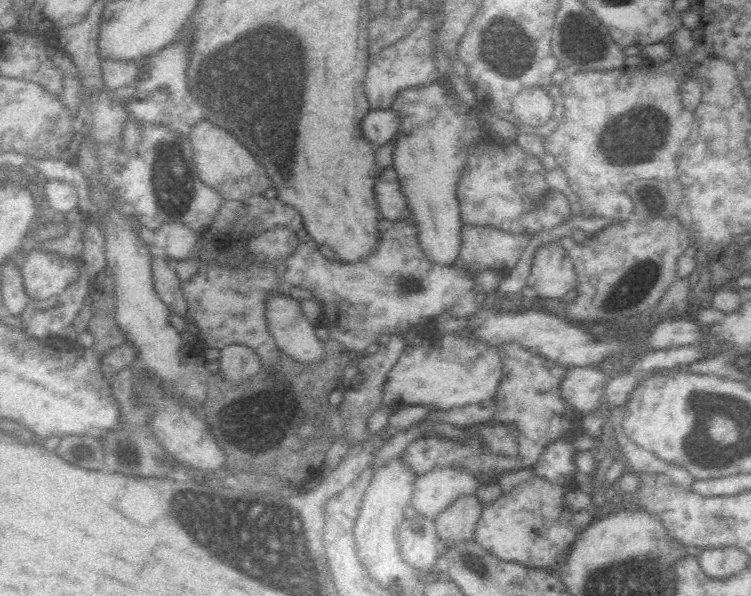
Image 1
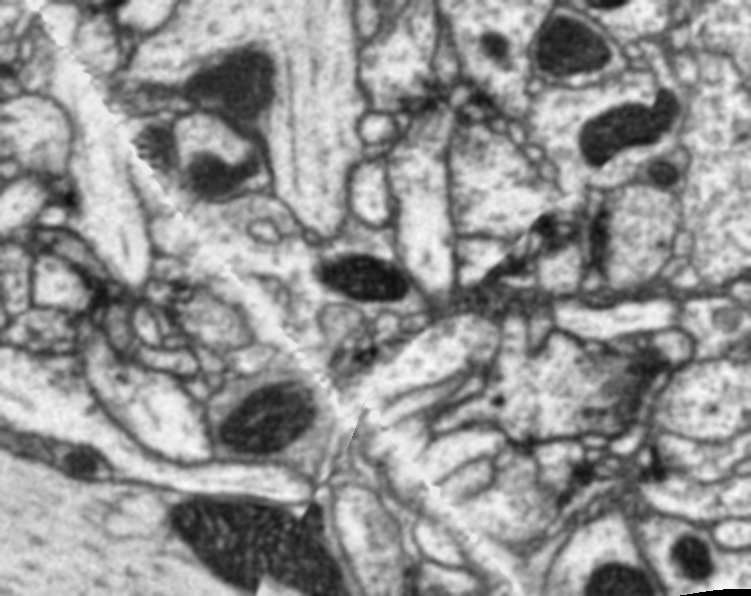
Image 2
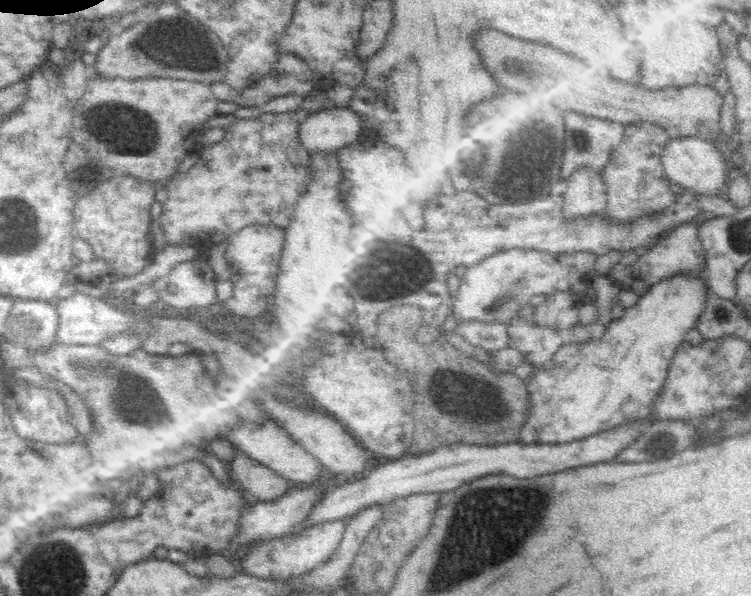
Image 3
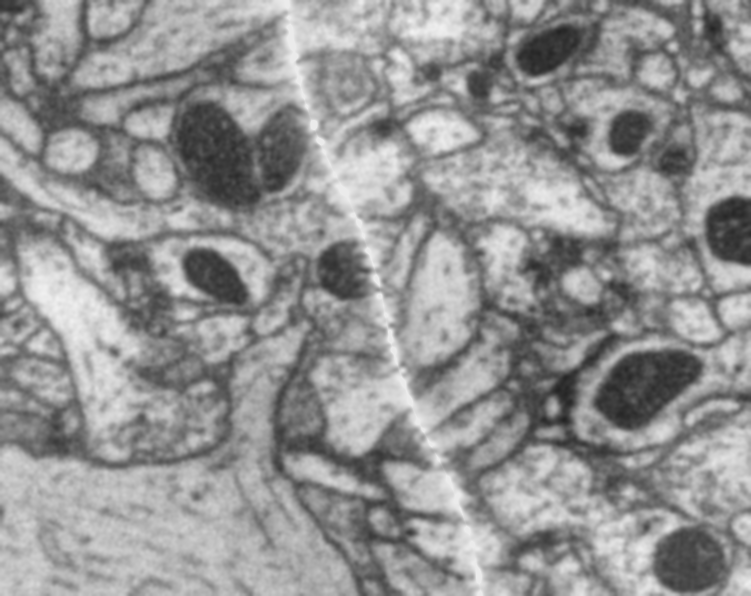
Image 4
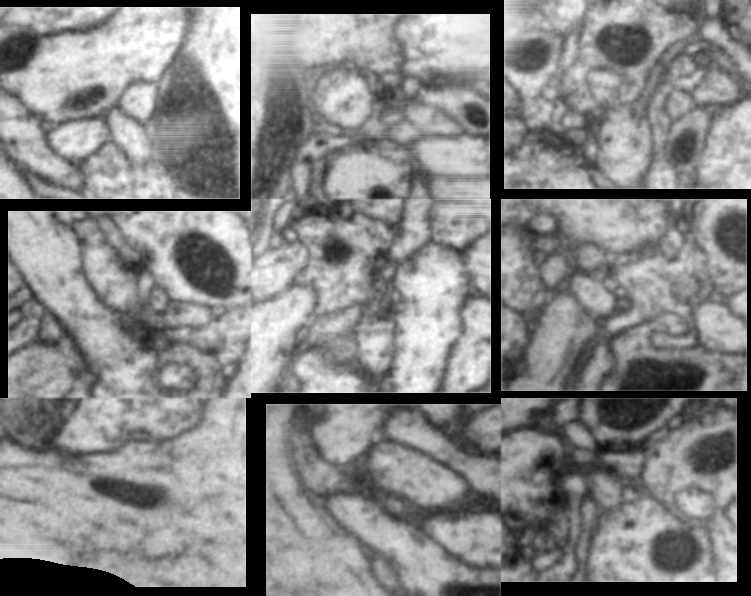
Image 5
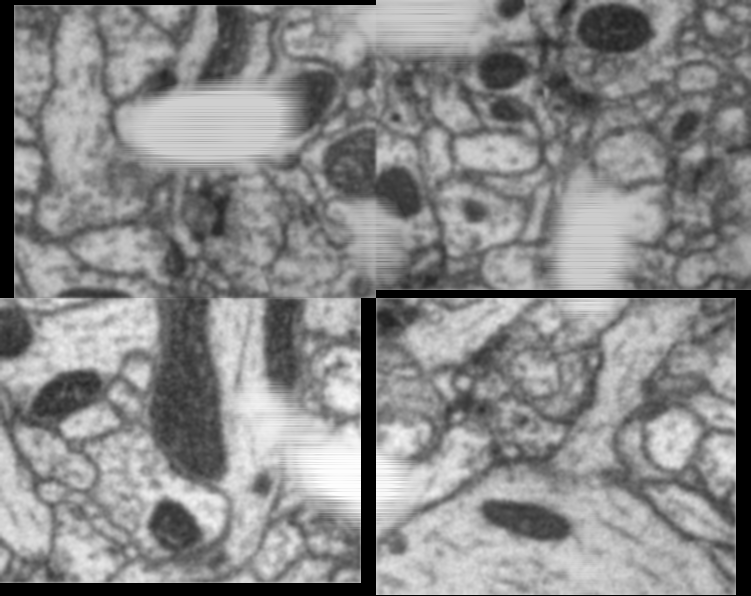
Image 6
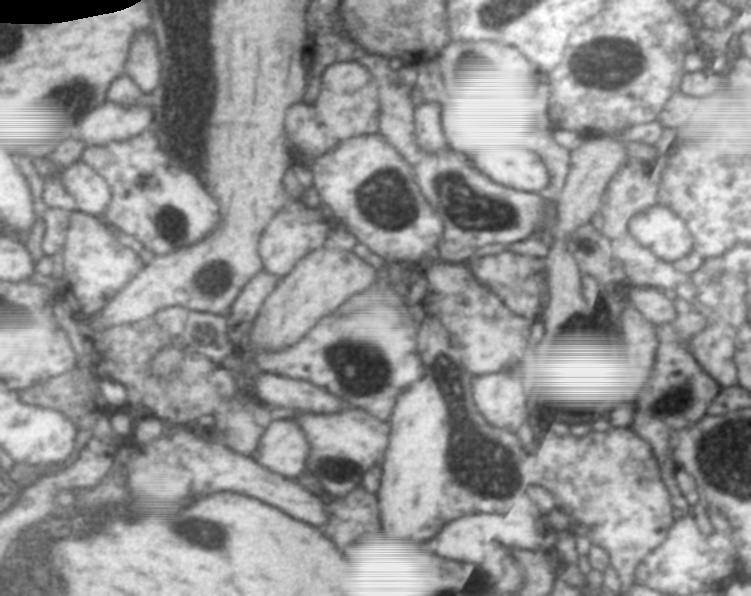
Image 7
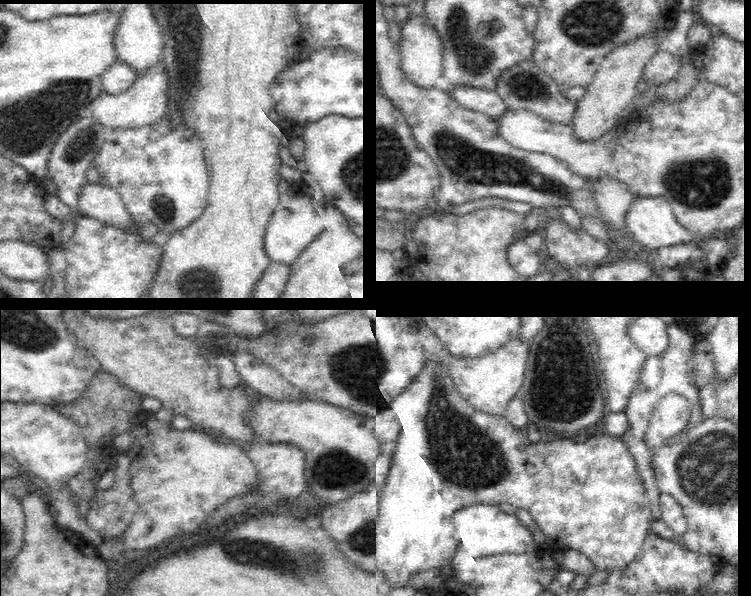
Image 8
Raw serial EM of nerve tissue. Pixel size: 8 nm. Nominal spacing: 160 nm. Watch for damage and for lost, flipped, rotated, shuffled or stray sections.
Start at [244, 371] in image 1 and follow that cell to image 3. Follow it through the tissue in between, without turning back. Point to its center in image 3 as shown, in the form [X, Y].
[489, 336]

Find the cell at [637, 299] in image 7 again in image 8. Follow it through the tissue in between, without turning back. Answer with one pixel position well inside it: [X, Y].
[651, 333]

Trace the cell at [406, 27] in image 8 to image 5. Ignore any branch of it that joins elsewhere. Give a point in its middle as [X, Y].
[415, 230]

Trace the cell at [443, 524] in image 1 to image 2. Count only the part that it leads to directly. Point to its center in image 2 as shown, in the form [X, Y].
[475, 475]

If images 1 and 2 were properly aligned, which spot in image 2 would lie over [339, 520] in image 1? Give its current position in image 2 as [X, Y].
[352, 518]

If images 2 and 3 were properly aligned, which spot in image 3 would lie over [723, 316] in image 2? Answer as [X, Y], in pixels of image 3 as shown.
[35, 328]

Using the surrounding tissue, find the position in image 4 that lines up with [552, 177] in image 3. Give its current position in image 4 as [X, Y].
[194, 180]

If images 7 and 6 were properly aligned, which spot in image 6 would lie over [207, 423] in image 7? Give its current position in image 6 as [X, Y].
[576, 423]

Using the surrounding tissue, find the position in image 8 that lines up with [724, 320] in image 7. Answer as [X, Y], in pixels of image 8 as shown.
[698, 338]

